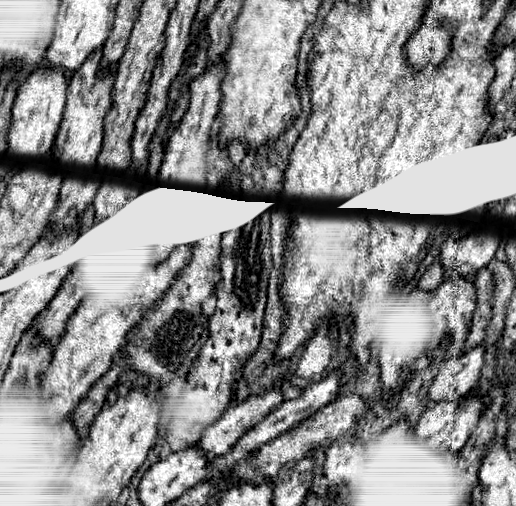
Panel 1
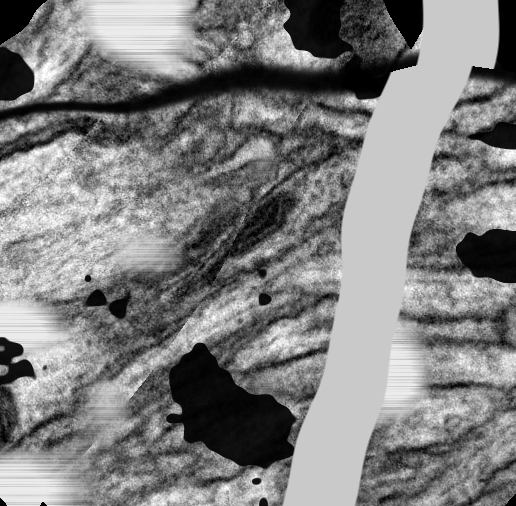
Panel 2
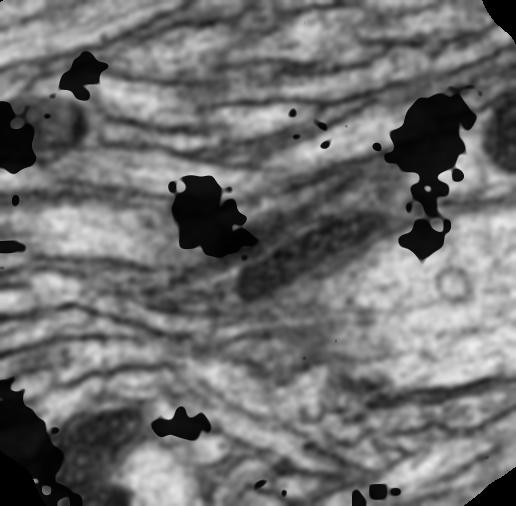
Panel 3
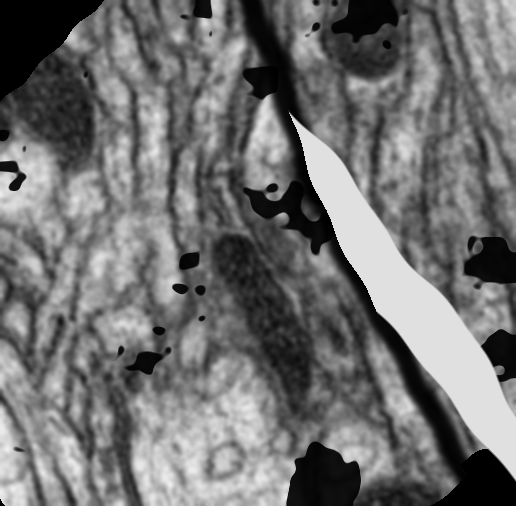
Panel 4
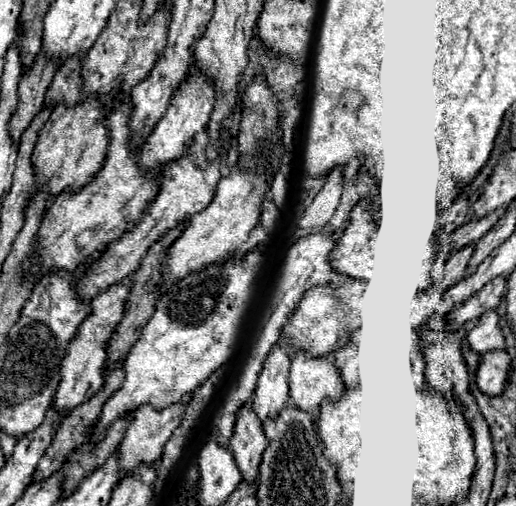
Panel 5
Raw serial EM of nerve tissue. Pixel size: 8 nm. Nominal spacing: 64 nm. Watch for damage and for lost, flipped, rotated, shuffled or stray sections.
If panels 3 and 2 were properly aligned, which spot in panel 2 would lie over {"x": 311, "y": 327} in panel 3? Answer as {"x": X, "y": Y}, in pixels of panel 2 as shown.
{"x": 169, "y": 184}

